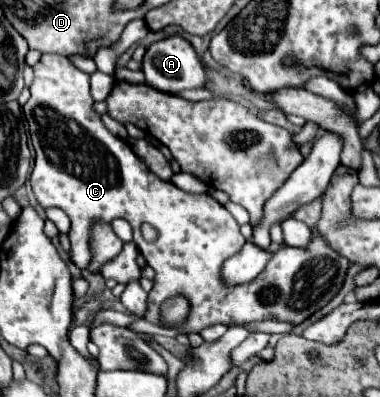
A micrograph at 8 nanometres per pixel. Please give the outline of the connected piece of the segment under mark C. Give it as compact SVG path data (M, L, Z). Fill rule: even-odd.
M42 54L40 62L34 66L34 82L30 86L30 94L32 96L22 110L28 120L30 139L35 150L29 181L38 204L42 208L60 208L68 214L72 222L70 260L82 270L90 262L88 236L90 236L92 218L102 218L104 222L124 218L130 222L138 250L144 254L148 266L156 270L154 288L148 294L148 314L146 314L148 322L162 324L162 314L160 314L162 300L168 300L168 296L186 296L186 300L190 300L190 316L186 316L186 324L178 324L176 328L186 334L202 332L204 328L216 326L216 324L230 326L230 324L250 324L250 322L262 322L262 320L284 320L284 322L300 324L310 314L326 306L332 300L332 296L340 290L346 268L348 268L348 260L336 254L316 234L312 238L312 244L308 244L306 248L286 246L274 252L268 266L250 284L238 284L238 288L226 288L226 284L222 284L222 264L242 248L244 238L240 234L238 222L218 200L214 200L210 194L188 194L176 188L172 182L164 182L158 176L154 176L150 168L146 168L144 160L140 160L130 150L132 146L126 140L112 136L104 128L100 116L92 110L94 100L90 96L90 76L74 68L66 60L66 56ZM144 222L152 224L158 230L160 236L156 242L146 242L142 238L140 226Z

